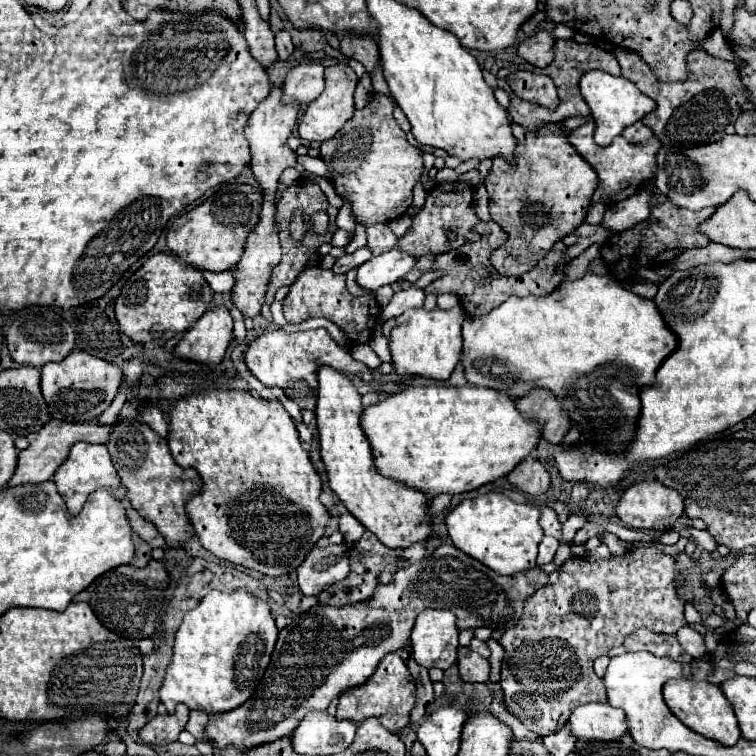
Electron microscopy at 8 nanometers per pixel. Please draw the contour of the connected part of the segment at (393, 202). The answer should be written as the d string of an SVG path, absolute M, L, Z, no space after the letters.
M376 94L366 108L354 112L354 118L344 124L336 138L320 146L320 158L328 166L338 196L350 202L354 220L364 226L404 216L412 204L412 190L424 172L422 152L408 142L392 110L394 102L388 96Z

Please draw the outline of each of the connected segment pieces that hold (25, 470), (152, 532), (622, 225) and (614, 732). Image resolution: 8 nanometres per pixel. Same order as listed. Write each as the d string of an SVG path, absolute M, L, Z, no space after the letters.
M50 420L48 424L44 424L38 432L28 434L30 444L26 450L22 450L22 454L18 456L18 466L16 472L12 476L12 480L8 482L8 486L18 486L18 484L26 484L26 482L46 482L54 476L54 472L58 470L58 466L62 466L62 462L66 460L70 448L76 442L90 442L90 444L106 444L110 438L112 426L104 426L98 424L98 420L88 420L88 422L60 422L60 420Z
M130 504L126 506L126 510L128 510L128 522L130 522L132 530L134 530L144 542L148 542L152 548L164 548L164 546L166 546L164 538L160 536L160 532L156 530L156 526L154 526L152 522L144 520Z
M642 192L628 200L608 206L602 218L602 226L612 232L624 232L634 224L646 220L648 216L650 216L650 192Z
M582 704L578 706L570 720L568 726L572 728L572 734L576 738L586 738L586 740L616 740L628 732L626 724L626 714L618 708L612 708L610 704Z

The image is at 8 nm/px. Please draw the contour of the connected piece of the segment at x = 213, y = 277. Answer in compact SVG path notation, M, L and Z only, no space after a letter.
M226 270L226 272L218 272L218 274L212 274L212 272L202 272L204 280L210 284L210 288L214 292L222 292L222 294L228 294L232 290L232 282L234 282L234 272L232 270Z

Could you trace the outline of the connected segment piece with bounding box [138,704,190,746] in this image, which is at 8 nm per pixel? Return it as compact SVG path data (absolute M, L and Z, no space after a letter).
M178 706L176 714L166 714L166 716L156 716L152 718L142 730L140 730L140 740L146 744L154 744L154 746L162 746L162 744L170 744L178 740L178 734L184 730L186 722L188 722L188 708L186 706Z

